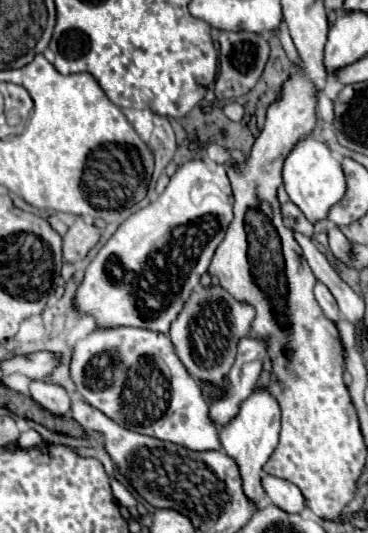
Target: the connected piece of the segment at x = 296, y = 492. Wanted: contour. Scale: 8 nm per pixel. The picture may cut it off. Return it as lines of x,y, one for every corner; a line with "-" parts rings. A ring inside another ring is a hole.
263,476
261,484
263,484
263,490
267,492
271,504
275,504
277,508
281,508
289,514
301,512
305,508
305,498
295,484
281,480
277,476

